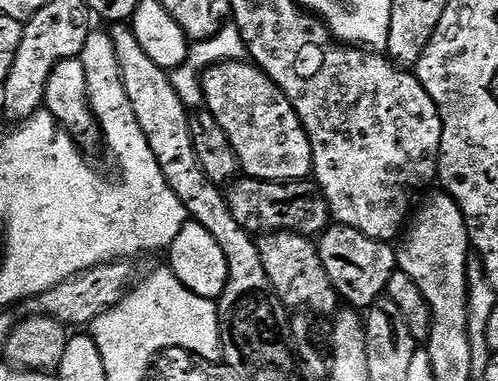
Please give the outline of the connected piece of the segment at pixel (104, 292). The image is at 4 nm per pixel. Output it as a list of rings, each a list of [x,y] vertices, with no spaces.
[[[119,260],[107,265],[96,265],[94,269],[84,269],[81,273],[68,277],[63,283],[37,294],[35,299],[28,302],[28,312],[33,315],[51,316],[66,327],[92,326],[93,320],[117,304],[130,288],[129,269],[125,265],[128,264],[124,260]]]

